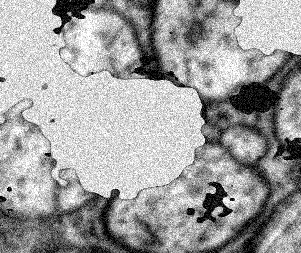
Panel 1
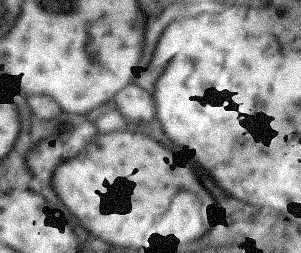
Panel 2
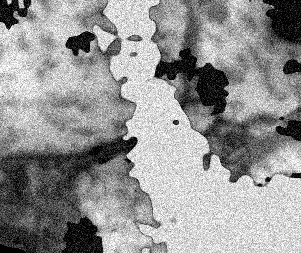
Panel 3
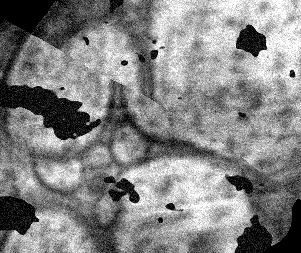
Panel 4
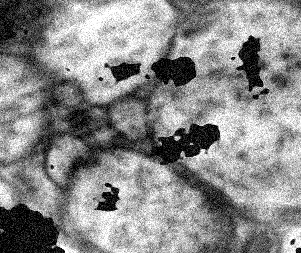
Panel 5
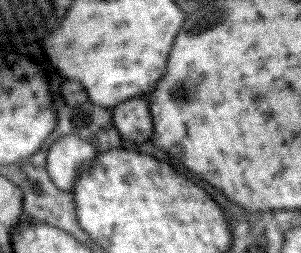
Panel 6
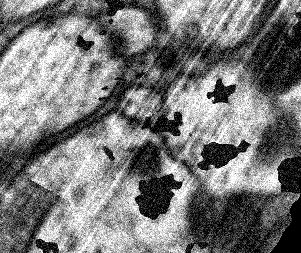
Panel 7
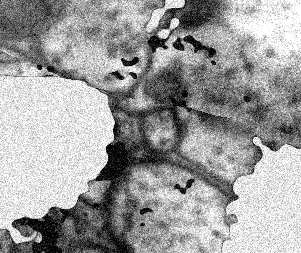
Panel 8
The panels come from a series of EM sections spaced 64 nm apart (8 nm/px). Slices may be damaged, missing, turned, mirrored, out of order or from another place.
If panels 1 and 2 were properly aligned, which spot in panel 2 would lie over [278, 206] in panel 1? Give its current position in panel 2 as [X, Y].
[35, 195]

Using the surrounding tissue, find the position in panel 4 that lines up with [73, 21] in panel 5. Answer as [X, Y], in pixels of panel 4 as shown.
[172, 245]

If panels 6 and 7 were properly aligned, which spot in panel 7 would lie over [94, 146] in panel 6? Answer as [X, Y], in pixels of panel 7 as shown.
[138, 56]

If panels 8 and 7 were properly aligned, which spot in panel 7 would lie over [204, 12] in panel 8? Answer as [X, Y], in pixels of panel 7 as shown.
[195, 230]

